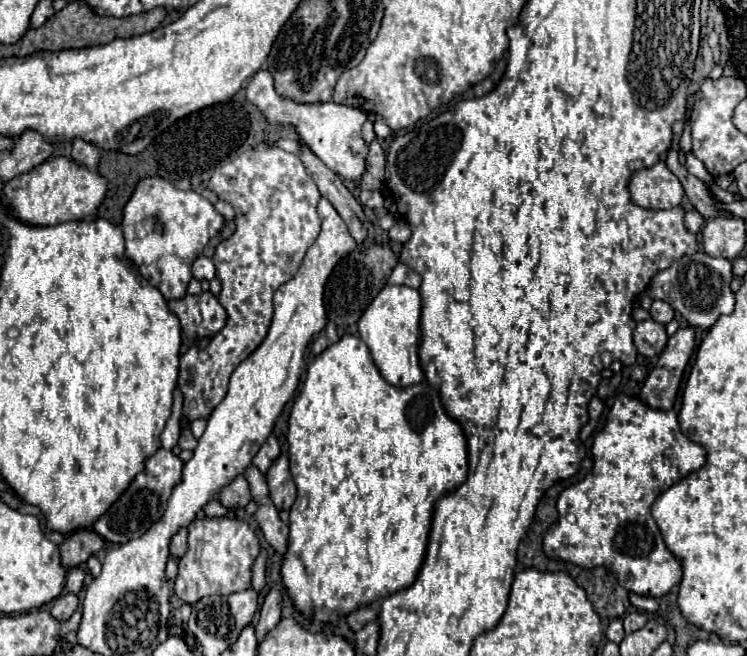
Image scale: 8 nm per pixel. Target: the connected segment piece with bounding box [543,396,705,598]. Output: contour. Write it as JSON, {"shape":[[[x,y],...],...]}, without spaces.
{"shape":[[[617,396],[615,404],[607,416],[605,428],[595,436],[593,446],[593,470],[579,482],[561,492],[557,500],[559,520],[549,528],[543,540],[543,552],[551,560],[565,560],[579,568],[603,566],[623,588],[639,596],[659,598],[665,596],[673,586],[681,582],[681,564],[667,550],[661,532],[651,516],[651,504],[667,488],[683,480],[687,474],[699,470],[705,464],[705,448],[687,440],[677,424],[677,414],[673,410],[655,410],[643,404],[639,398]]]}

